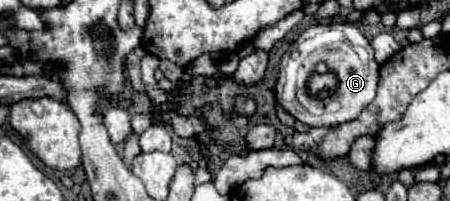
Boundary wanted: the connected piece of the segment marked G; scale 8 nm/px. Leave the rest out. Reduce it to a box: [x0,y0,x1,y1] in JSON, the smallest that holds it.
[276,23,380,127]

